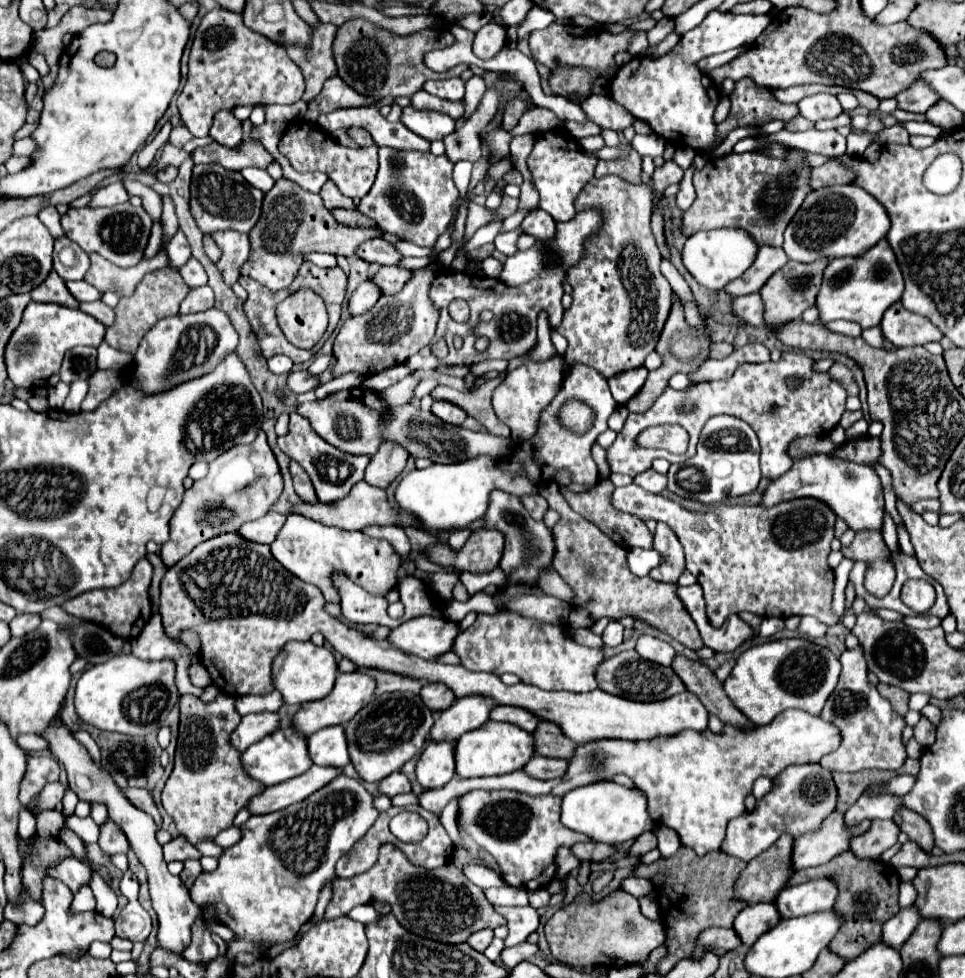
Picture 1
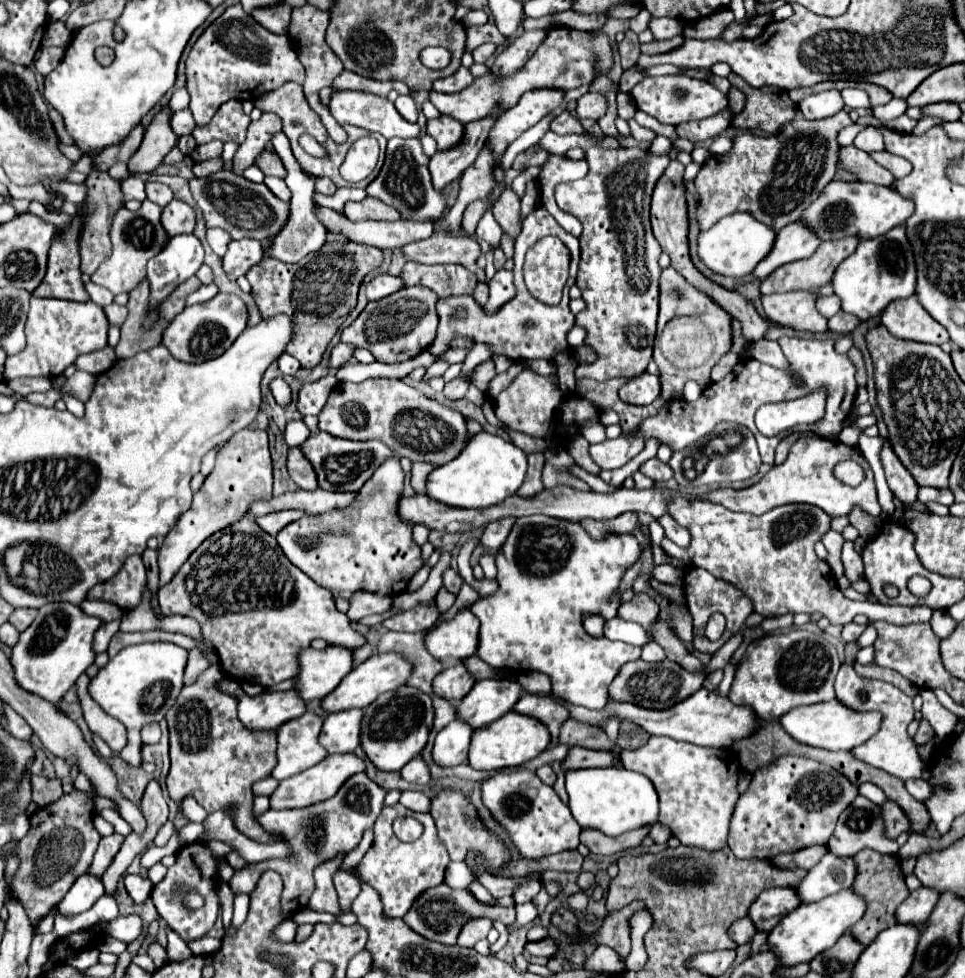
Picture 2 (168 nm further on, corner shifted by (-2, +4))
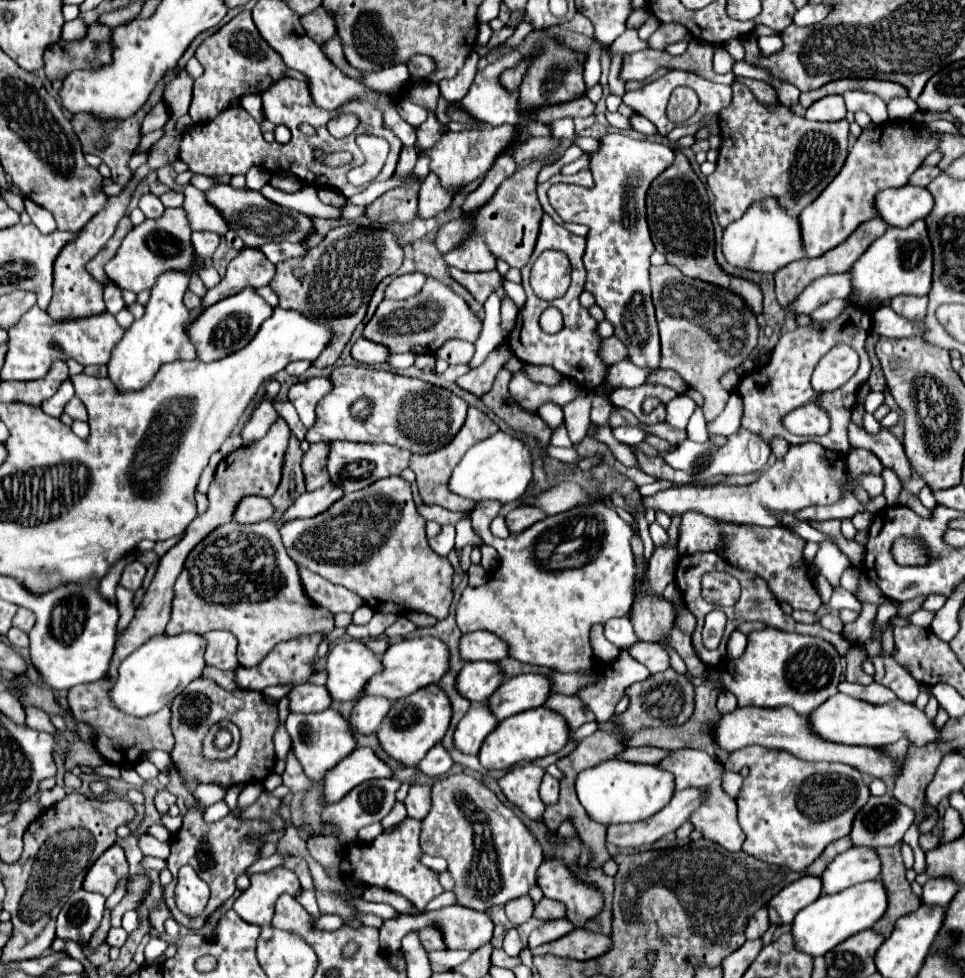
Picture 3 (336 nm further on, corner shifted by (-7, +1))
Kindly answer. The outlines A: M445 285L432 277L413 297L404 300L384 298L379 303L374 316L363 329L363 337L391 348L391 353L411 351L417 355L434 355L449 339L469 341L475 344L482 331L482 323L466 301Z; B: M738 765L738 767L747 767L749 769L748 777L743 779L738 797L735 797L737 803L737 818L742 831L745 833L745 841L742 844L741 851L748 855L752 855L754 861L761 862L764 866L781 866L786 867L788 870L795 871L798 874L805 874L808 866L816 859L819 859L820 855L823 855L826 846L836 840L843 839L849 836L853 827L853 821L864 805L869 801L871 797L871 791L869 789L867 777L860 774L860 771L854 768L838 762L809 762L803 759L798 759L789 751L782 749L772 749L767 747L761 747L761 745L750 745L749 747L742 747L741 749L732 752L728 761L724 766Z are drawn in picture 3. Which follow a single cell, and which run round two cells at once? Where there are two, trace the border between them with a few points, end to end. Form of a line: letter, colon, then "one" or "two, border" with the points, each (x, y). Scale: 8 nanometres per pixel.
A: one
B: one

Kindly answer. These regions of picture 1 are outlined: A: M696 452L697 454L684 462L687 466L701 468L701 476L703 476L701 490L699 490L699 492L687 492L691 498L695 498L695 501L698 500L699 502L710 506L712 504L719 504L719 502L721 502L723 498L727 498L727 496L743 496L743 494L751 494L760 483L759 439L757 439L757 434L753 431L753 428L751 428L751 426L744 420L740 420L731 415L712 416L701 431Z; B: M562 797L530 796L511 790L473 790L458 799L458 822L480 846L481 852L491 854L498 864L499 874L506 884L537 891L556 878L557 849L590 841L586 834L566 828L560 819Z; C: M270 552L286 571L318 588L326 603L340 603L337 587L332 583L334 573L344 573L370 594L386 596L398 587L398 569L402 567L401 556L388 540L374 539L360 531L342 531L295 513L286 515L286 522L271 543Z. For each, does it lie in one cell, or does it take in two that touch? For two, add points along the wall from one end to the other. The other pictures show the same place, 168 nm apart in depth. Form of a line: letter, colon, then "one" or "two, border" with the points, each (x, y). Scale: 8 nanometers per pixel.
A: one
B: one
C: one

